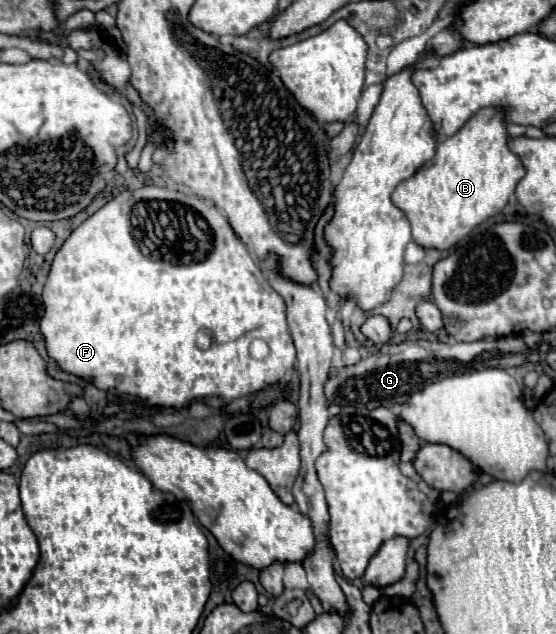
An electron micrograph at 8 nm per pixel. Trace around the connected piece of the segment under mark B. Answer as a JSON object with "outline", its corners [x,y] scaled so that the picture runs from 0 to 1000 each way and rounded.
{"outline":[[[865,170],[865,177],[854,177],[822,211],[786,224],[786,240],[779,252],[768,256],[768,268],[761,262],[746,278],[721,287],[703,315],[728,334],[746,385],[764,394],[804,394],[865,350],[897,338],[941,278],[944,265],[933,246],[912,230],[905,174]]]}

